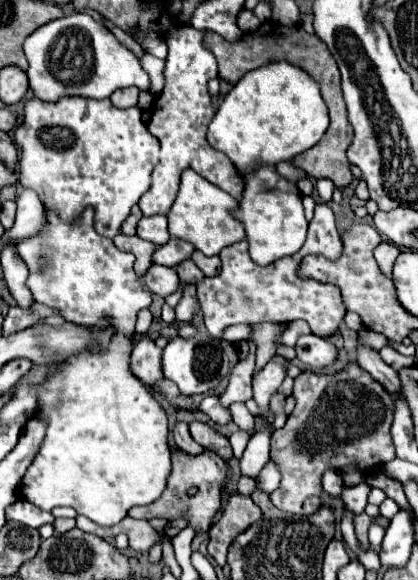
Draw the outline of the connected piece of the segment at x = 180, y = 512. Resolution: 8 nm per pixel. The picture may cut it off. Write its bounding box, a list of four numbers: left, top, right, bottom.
[129,448,229,534]

